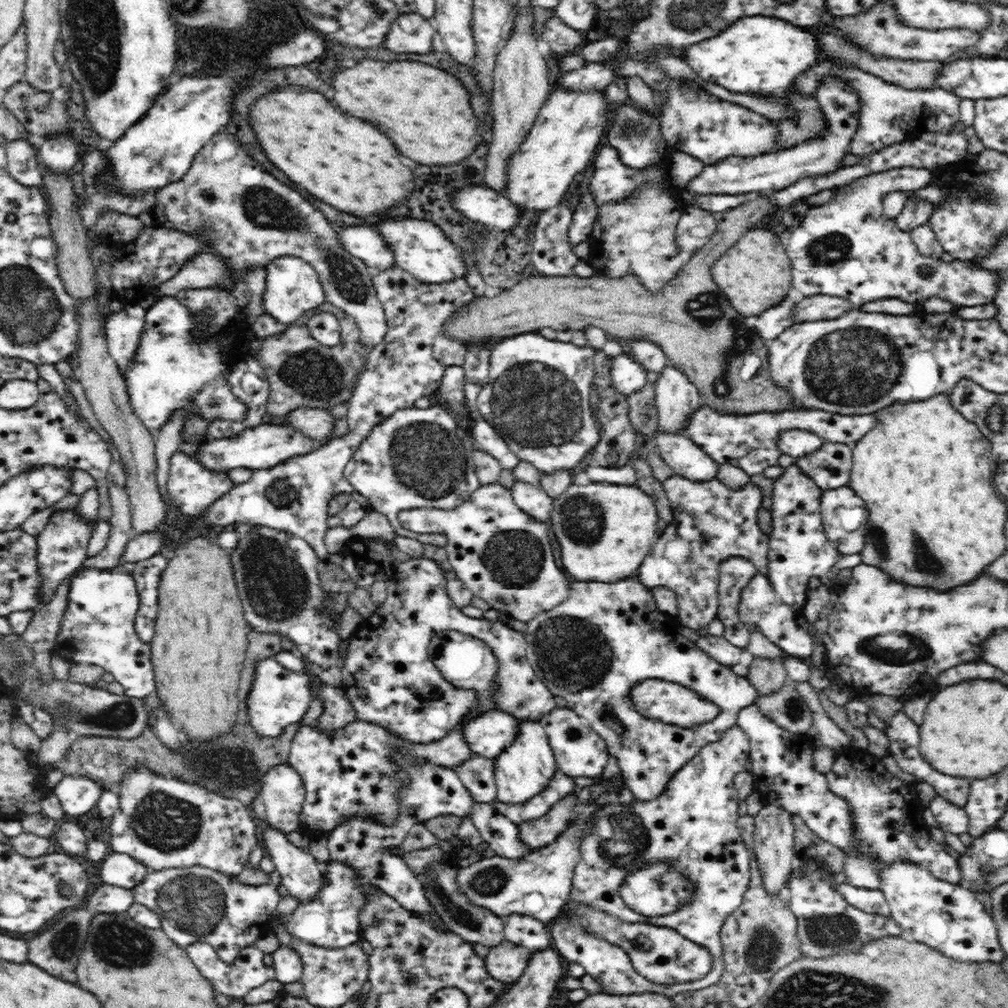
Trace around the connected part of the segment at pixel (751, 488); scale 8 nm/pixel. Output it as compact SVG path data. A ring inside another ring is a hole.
M672 475L663 482L663 489L669 498L672 510L672 521L663 530L656 544L650 548L648 556L642 561L635 575L648 589L670 589L678 600L679 612L677 621L680 625L698 630L707 627L717 614L718 600L718 574L720 564L730 557L748 559L758 572L768 576L769 538L758 526L758 510L763 506L762 491L751 482L740 490L732 490L721 480L694 481L678 475Z

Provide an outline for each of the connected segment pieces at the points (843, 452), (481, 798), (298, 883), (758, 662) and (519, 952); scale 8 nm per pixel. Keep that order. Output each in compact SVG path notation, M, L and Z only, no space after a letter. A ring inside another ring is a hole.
M823 442L820 448L804 454L794 466L800 468L823 490L848 486L853 453L845 443Z
M470 754L470 758L453 769L462 785L470 791L474 803L492 804L497 798L495 759Z
M266 828L264 832L264 846L268 850L268 856L272 859L275 865L275 870L280 873L281 886L286 887L288 895L294 897L298 904L307 903L319 893L320 888L323 887L324 872L321 864L316 862L316 859L306 852L302 852L300 848L296 848L288 842L287 836L281 831Z
M754 659L751 663L747 679L754 685L759 696L769 695L780 690L789 683L784 659L768 661L768 659Z
M504 940L501 944L490 947L485 965L487 972L496 981L513 984L522 976L531 957L530 950Z

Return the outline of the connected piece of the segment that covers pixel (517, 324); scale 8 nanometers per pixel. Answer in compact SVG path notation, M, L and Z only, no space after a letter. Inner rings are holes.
M758 193L750 201L740 206L713 213L716 230L709 244L698 249L690 262L668 280L657 294L649 294L639 282L639 277L599 276L582 278L574 276L549 277L529 276L515 283L510 290L494 298L475 298L473 303L460 308L444 324L447 337L461 342L486 342L500 336L525 334L540 328L552 328L557 332L564 330L585 331L586 328L600 328L611 338L624 343L646 340L660 348L669 364L682 371L701 395L703 406L726 414L756 414L804 408L798 406L786 389L779 388L771 380L768 366L766 341L758 338L754 328L746 327L746 316L740 314L716 284L711 266L746 231L749 231L762 216L772 208L768 193ZM748 354L758 354L764 362L764 384L760 382L760 408L740 408L752 406L746 400L754 400L754 386L760 376L750 382L740 378L740 368Z

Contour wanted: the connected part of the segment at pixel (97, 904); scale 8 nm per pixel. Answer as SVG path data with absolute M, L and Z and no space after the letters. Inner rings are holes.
M102 882L100 888L92 892L92 896L86 898L85 908L91 909L93 913L108 914L108 912L124 912L134 904L131 889L116 887Z

